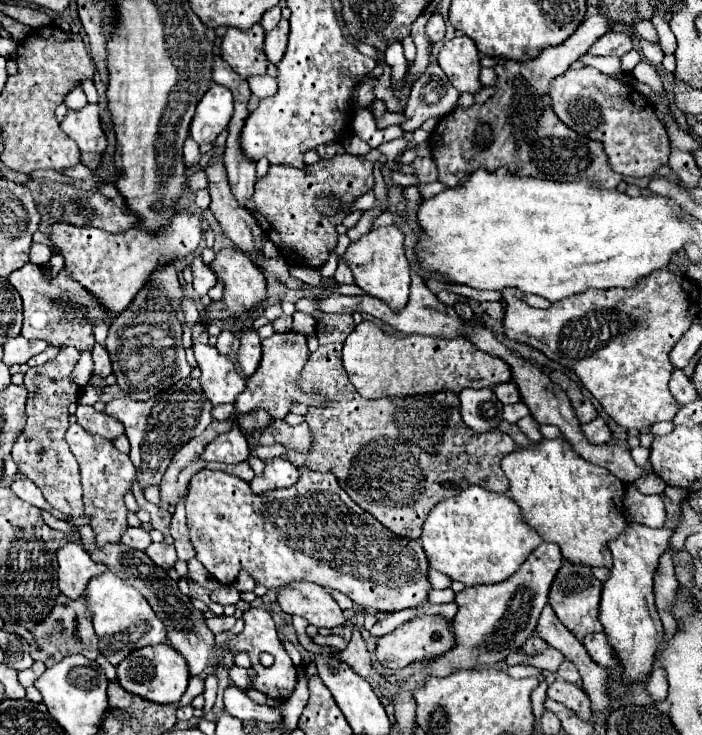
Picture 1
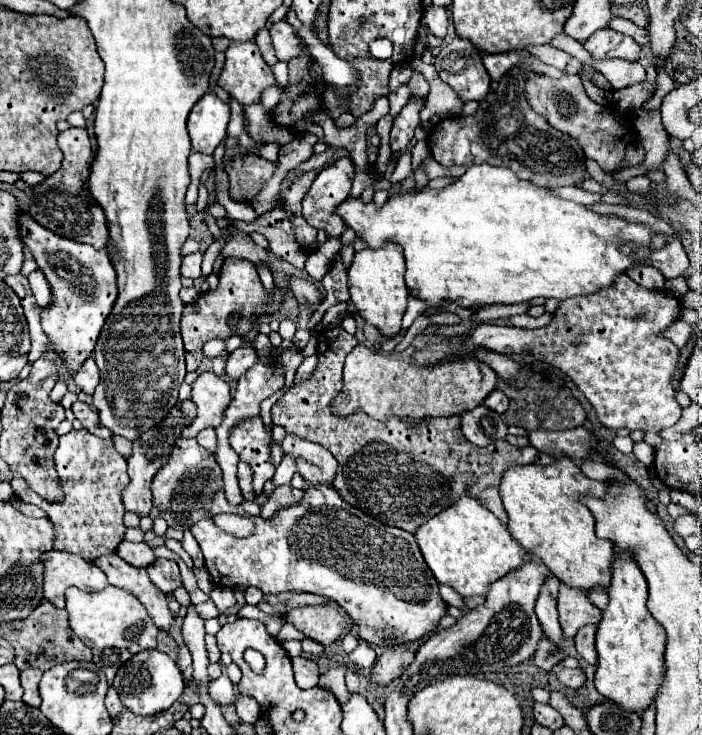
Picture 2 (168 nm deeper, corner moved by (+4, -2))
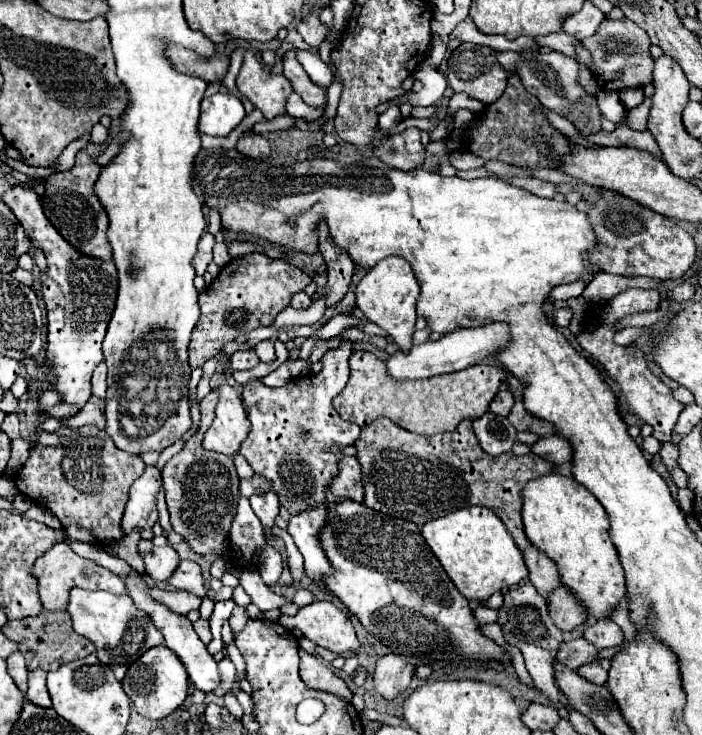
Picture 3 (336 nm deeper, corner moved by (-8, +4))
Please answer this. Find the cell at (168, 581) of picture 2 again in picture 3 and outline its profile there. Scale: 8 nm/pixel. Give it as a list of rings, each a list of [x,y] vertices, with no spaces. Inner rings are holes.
[[[180,560],[176,572],[168,578],[168,584],[172,584],[178,590],[186,590],[192,592],[196,596],[206,596],[206,586],[204,586],[204,578],[200,572],[200,566],[192,560]]]

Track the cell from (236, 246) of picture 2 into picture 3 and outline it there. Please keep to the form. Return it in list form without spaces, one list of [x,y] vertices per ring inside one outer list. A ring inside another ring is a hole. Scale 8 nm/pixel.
[[[224,241],[215,244],[213,248],[213,261],[218,262],[220,266],[226,266],[230,262],[230,254],[228,254],[227,244]]]

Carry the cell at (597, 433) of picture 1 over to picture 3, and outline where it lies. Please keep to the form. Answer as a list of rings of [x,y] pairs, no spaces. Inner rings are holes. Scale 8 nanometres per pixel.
[[[554,434],[554,436],[548,436],[548,438],[540,438],[534,448],[532,448],[534,454],[538,454],[540,458],[544,460],[550,460],[554,464],[562,464],[562,462],[568,462],[572,460],[572,444],[560,436],[560,434]]]

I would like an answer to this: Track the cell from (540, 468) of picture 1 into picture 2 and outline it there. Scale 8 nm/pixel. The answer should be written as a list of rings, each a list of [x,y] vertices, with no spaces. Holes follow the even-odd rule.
[[[566,456],[558,458],[554,464],[550,464],[546,468],[536,466],[536,464],[514,466],[512,470],[508,470],[504,474],[502,484],[500,484],[500,496],[502,496],[502,504],[508,512],[508,530],[510,530],[512,538],[518,540],[530,554],[538,556],[540,562],[544,562],[544,566],[548,566],[548,570],[560,582],[564,582],[566,586],[572,586],[572,588],[580,588],[580,590],[592,590],[596,586],[600,586],[600,588],[610,586],[610,566],[612,566],[612,558],[614,558],[614,546],[608,540],[596,538],[594,516],[580,502],[580,498],[584,494],[604,496],[604,492],[606,492],[604,482],[586,478],[582,474],[582,470]]]

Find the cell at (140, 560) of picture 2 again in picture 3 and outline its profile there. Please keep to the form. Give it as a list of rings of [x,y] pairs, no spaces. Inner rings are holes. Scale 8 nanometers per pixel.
[[[154,546],[152,552],[142,554],[142,560],[146,564],[146,574],[158,582],[166,580],[180,562],[180,558],[172,546],[162,546],[162,548]]]

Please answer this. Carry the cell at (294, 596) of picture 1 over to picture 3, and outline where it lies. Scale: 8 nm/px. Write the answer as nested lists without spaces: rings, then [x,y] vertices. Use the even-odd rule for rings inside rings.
[[[330,600],[312,602],[300,608],[296,616],[280,616],[278,622],[288,630],[302,630],[306,638],[336,654],[354,652],[360,646],[348,614]]]

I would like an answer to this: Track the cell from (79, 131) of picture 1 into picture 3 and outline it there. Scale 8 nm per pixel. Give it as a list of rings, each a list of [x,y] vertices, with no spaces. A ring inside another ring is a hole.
[[[80,150],[76,154],[76,164],[66,170],[66,172],[54,172],[44,180],[44,196],[42,196],[42,206],[46,218],[52,222],[52,226],[80,252],[88,256],[96,256],[102,260],[112,258],[112,248],[108,244],[108,214],[100,200],[94,196],[94,182],[100,174],[100,164],[94,162],[94,158],[86,152]]]

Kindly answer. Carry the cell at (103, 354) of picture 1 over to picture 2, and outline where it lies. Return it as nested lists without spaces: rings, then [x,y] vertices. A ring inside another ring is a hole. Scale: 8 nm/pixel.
[[[90,356],[88,362],[84,362],[84,366],[78,370],[78,374],[74,376],[76,386],[84,392],[84,394],[92,394],[94,388],[98,386],[98,366],[94,362],[94,358]]]

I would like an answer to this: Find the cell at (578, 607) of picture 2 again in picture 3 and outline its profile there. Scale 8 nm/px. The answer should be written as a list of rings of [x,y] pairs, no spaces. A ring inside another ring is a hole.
[[[560,586],[552,592],[548,608],[554,624],[562,630],[574,630],[582,626],[588,618],[588,610],[580,604],[580,600],[576,600],[568,586]]]

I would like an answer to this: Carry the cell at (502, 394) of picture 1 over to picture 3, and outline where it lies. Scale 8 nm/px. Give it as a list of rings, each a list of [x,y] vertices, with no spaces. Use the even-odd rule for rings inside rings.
[[[502,388],[502,390],[496,394],[496,398],[492,400],[492,404],[490,404],[490,412],[500,414],[500,416],[508,416],[512,404],[514,404],[514,396],[512,396],[512,392],[510,392],[508,388]]]

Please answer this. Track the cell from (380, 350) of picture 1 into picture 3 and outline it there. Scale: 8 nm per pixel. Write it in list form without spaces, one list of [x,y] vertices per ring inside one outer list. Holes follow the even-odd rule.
[[[356,350],[350,356],[350,380],[334,398],[334,408],[344,420],[356,422],[358,426],[368,426],[378,416],[386,416],[404,430],[432,436],[438,432],[452,432],[464,418],[480,418],[504,382],[506,372],[494,364],[476,364],[450,374],[400,382],[388,376],[384,360],[376,354]]]

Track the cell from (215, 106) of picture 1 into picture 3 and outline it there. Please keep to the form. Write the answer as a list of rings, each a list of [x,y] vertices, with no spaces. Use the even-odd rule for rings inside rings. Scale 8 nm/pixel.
[[[218,92],[202,100],[198,130],[208,136],[228,136],[246,116],[242,100],[230,92]]]

